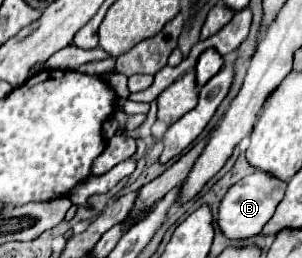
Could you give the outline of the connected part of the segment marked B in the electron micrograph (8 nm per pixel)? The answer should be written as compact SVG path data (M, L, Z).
M254 171L252 175L240 179L236 185L228 189L228 193L222 199L222 205L218 209L218 225L224 231L228 239L246 239L262 231L262 227L270 221L274 215L278 203L282 201L282 195L286 193L286 183L282 179L276 179L272 173L266 171Z

